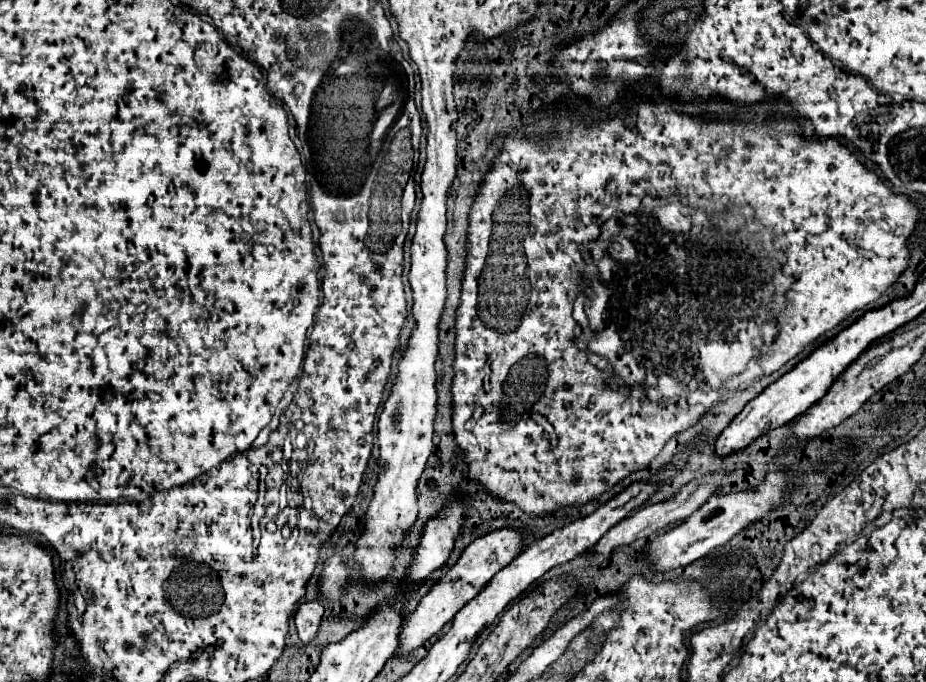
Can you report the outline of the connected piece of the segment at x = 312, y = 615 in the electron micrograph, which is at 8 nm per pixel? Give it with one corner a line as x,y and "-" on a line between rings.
318,600
308,601
308,603
300,605
294,619
296,619
296,627
298,627
298,635
300,635
302,643
310,643
314,639
323,614
324,607

